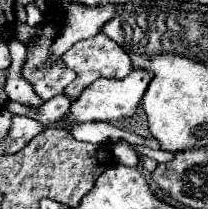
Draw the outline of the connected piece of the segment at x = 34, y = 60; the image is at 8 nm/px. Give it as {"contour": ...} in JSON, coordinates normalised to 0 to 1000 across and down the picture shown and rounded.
{"contour":[[[202,167],[163,215],[135,215],[135,292],[115,311],[115,368],[163,407],[163,435],[212,474],[250,474],[298,455],[308,426],[356,388],[365,349],[317,330],[298,292],[269,311],[212,311],[231,234],[250,215],[250,177]]]}

